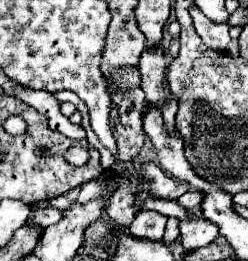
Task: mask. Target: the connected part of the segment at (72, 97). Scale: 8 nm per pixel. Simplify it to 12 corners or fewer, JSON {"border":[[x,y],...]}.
{"border":[[56,92],[58,102],[72,102],[82,114],[84,130],[90,128],[88,108],[72,92]]}

